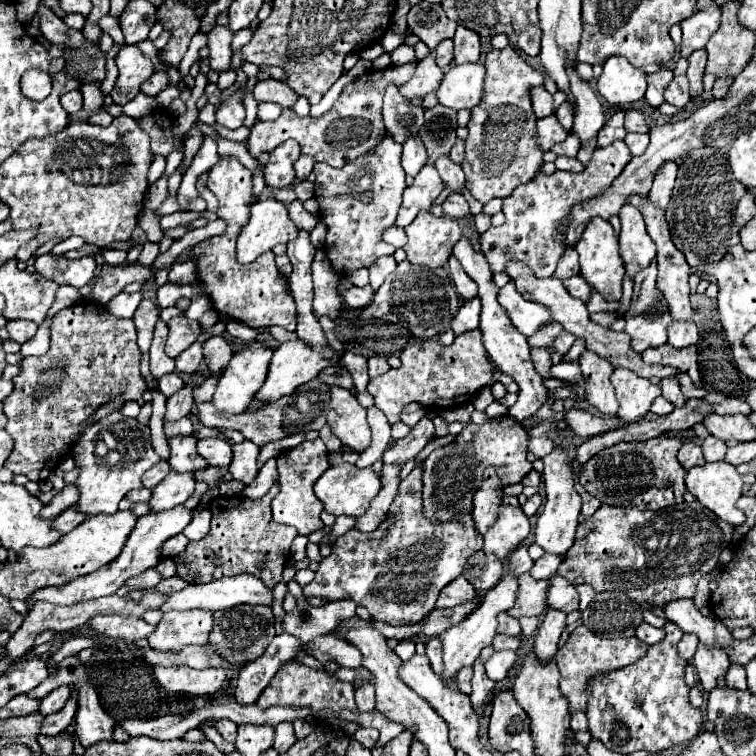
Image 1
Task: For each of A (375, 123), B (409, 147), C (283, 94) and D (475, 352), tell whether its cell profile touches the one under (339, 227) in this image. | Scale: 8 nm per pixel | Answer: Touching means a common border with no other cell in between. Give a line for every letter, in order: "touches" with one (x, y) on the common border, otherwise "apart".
A: touches (350, 160)
B: touches (400, 160)
C: apart
D: apart

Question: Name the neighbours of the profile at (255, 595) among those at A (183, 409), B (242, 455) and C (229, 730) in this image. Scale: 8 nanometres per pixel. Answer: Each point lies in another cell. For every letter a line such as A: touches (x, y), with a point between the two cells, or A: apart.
A: apart
B: apart
C: apart

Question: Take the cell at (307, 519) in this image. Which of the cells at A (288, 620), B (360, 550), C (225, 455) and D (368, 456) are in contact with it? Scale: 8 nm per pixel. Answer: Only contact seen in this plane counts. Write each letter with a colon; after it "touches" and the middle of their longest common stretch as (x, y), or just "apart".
A: apart
B: apart
C: apart
D: apart

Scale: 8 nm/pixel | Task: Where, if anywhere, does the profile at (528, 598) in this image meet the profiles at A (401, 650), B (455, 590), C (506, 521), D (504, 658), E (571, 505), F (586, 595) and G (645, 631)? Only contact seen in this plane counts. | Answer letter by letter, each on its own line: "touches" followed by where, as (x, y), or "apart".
A: apart
B: apart
C: apart
D: apart
E: apart
F: apart
G: apart

